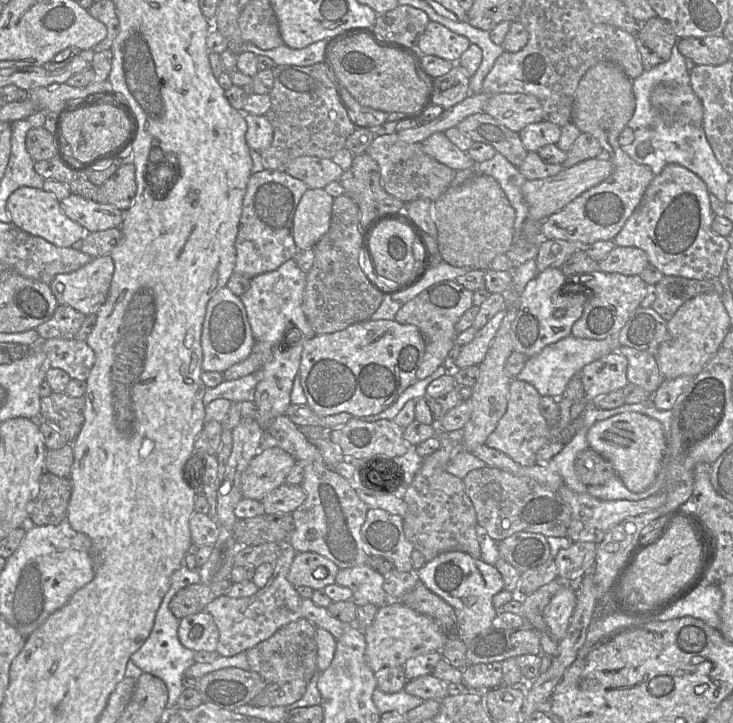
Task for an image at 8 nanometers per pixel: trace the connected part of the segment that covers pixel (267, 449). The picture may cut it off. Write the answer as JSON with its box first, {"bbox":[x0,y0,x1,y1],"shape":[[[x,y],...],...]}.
{"bbox":[241,443,296,501],"shape":[[[268,443],[254,456],[241,477],[243,498],[261,501],[286,483],[296,460],[282,448]]]}

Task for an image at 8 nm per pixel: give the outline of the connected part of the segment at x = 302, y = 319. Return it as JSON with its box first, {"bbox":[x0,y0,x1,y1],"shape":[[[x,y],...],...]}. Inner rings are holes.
{"bbox":[239,259,317,347],"shape":[[[290,259],[276,270],[250,279],[249,289],[239,298],[245,306],[255,341],[268,342],[274,347],[284,347],[290,345],[290,341],[292,344],[294,339],[310,339],[317,335],[308,323],[302,307],[306,277],[307,274],[298,267],[296,259]],[[292,328],[297,328],[301,337],[298,333],[292,332],[293,336],[286,338]]]}

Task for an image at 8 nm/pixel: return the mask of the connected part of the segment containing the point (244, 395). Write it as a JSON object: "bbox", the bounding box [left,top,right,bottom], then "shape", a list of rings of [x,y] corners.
{"bbox":[203,374,259,407],"shape":[[[250,374],[231,381],[223,381],[217,387],[207,388],[203,404],[207,407],[216,399],[228,399],[231,403],[251,400],[252,393],[259,382],[258,374]]]}

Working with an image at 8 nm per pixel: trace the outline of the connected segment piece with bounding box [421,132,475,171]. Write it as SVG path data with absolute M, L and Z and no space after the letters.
M442 132L432 134L421 145L425 153L455 171L473 169L475 166L466 152L456 147Z

